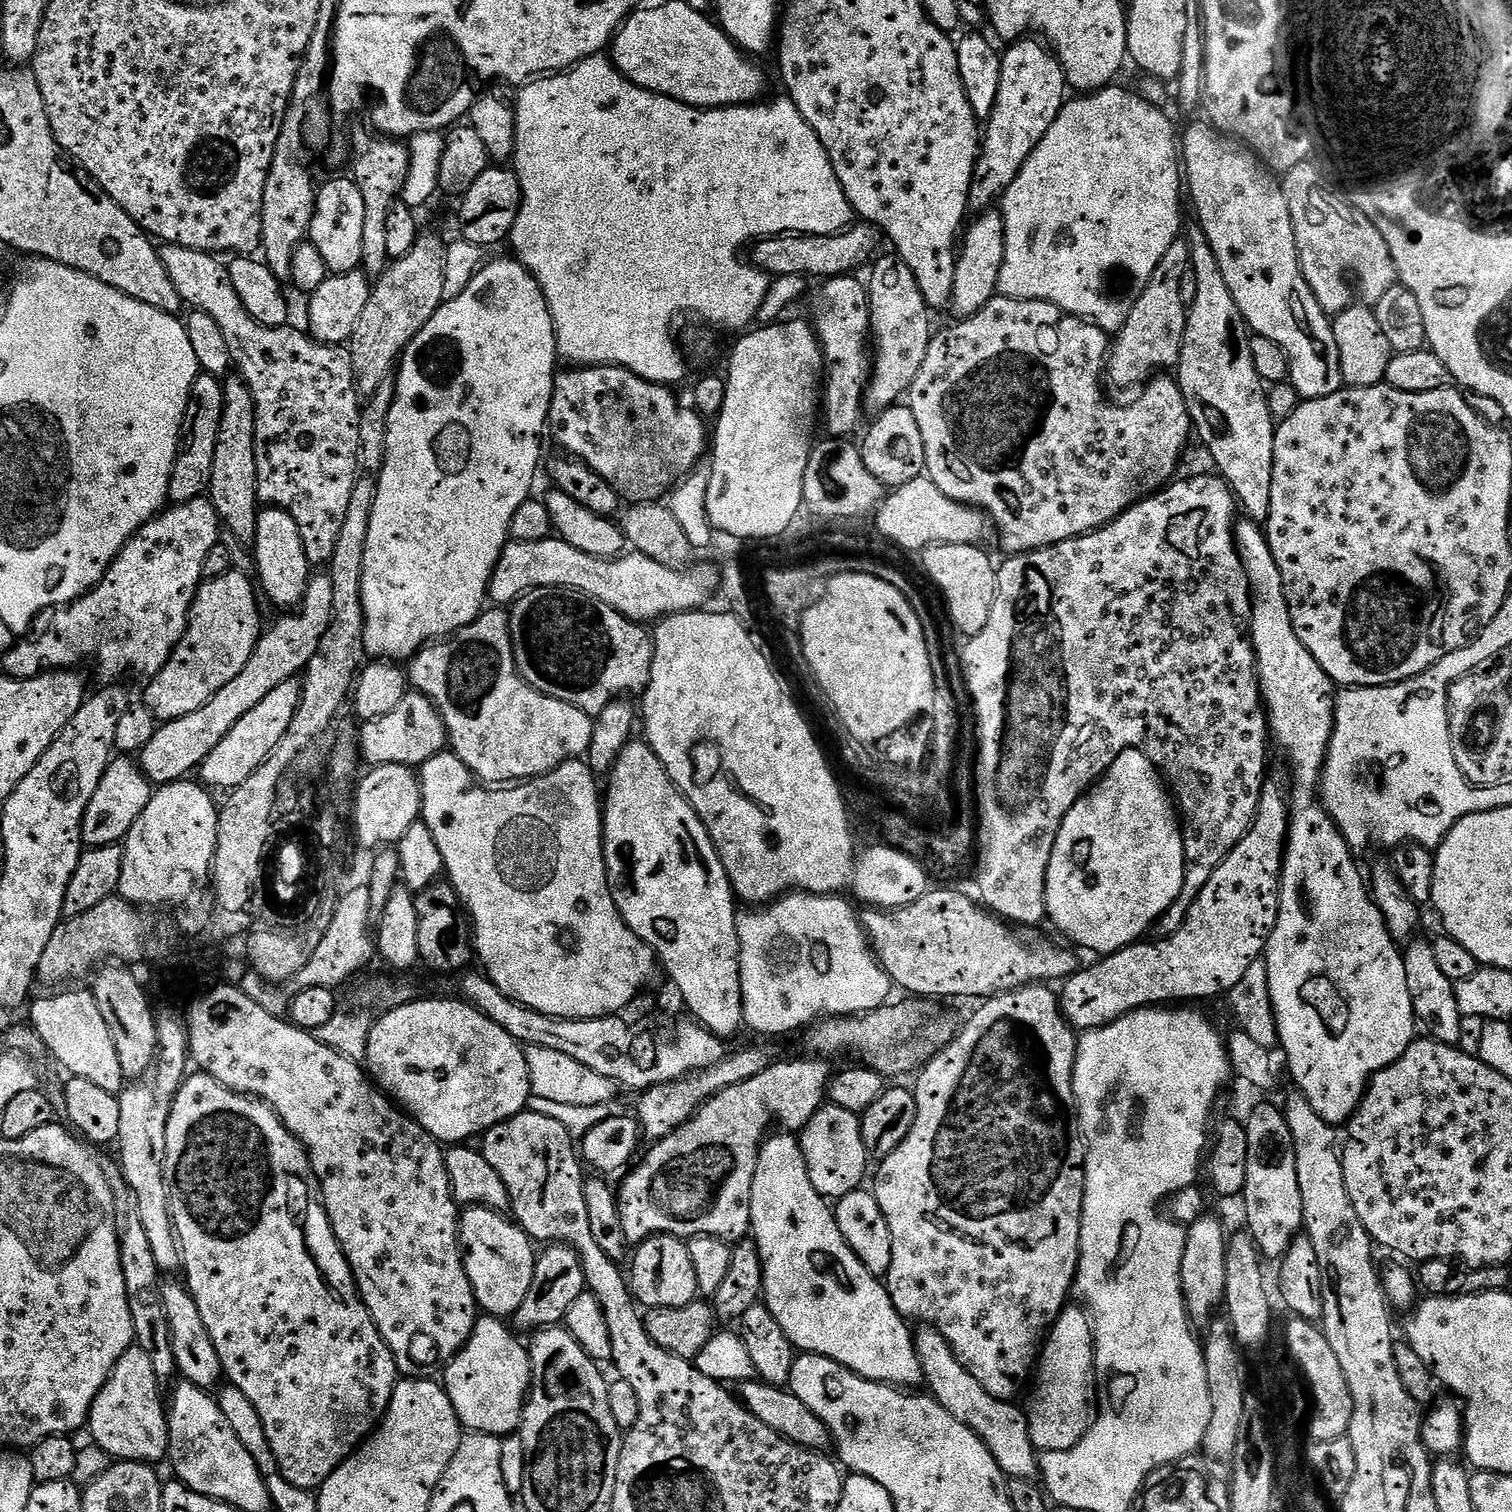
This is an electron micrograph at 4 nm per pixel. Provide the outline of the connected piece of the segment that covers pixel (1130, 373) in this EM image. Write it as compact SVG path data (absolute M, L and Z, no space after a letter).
M1177 238L1166 252L1166 258L1158 262L1158 270L1154 270L1147 284L1143 285L1136 305L1127 313L1124 329L1115 337L1110 348L1110 355L1106 361L1106 384L1116 392L1132 392L1136 387L1147 385L1163 368L1175 369L1180 362L1180 355L1184 349L1186 326L1188 325L1189 305L1182 302L1182 278L1189 275L1192 262L1192 245L1187 239Z

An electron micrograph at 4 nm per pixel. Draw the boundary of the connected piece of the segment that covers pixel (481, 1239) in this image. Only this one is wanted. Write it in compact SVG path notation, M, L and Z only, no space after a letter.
M468 1206L460 1212L460 1251L464 1253L464 1269L470 1278L470 1286L476 1295L476 1303L481 1313L495 1316L497 1318L512 1318L515 1317L516 1312L522 1306L522 1302L526 1302L526 1294L530 1294L530 1282L534 1282L534 1270L536 1269L536 1257L538 1255L537 1249L534 1247L534 1241L531 1236L525 1234L524 1229L516 1223L515 1219L504 1217L503 1211L495 1208L486 1208L483 1206Z

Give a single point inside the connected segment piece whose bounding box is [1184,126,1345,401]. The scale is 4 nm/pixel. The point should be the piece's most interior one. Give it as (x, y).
(1245, 213)

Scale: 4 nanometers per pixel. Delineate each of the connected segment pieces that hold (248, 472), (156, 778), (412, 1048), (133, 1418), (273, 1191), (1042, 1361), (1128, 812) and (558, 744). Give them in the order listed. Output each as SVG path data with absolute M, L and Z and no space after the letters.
M228 378L224 385L224 421L220 427L220 445L214 454L214 474L210 499L218 510L223 527L228 528L248 546L255 545L262 501L258 494L256 454L256 402L243 379Z
M313 575L308 581L308 593L300 601L295 610L289 611L272 629L261 635L259 643L250 662L206 706L194 710L194 714L186 714L177 720L161 723L156 729L154 738L146 742L146 746L138 753L140 771L152 781L153 785L172 784L175 780L191 777L203 764L204 759L232 730L236 723L262 698L287 680L295 680L307 669L314 658L322 638L326 638L328 627L332 625L334 615L333 577Z
M417 998L385 1013L369 1034L366 1061L371 1079L444 1146L471 1141L468 1140L471 1136L479 1137L495 1124L517 1116L529 1107L528 1100L532 1096L528 1063L520 1041L502 1030L502 1026L484 1016L476 1007L463 999L455 999Z
M139 1346L128 1348L126 1354L122 1354L122 1358L118 1358L118 1362L114 1366L110 1378L104 1383L102 1390L98 1394L98 1398L94 1398L94 1402L92 1403L92 1409L88 1415L88 1423L86 1425L87 1431L92 1431L91 1443L95 1447L101 1448L109 1458L116 1462L121 1460L137 1460L139 1464L159 1465L159 1460L163 1461L168 1455L168 1413L166 1411L165 1397L160 1397L160 1388L162 1388L162 1381L154 1374L154 1366L150 1363L150 1354L146 1354L146 1350L142 1350Z
M189 1075L185 1079L172 1103L172 1112L166 1122L164 1182L168 1185L168 1201L172 1210L172 1225L176 1231L176 1244L180 1247L180 1265L185 1276L183 1279L198 1306L198 1314L202 1314L202 1322L206 1322L210 1342L214 1342L214 1350L218 1350L227 1383L242 1390L254 1410L258 1410L258 1418L262 1418L264 1423L268 1445L286 1482L298 1488L316 1490L376 1431L380 1421L384 1419L384 1413L387 1412L388 1403L392 1401L396 1389L396 1359L390 1346L382 1338L370 1310L364 1305L350 1262L344 1249L336 1241L336 1232L328 1221L328 1212L324 1208L318 1173L304 1143L285 1126L280 1115L264 1100L243 1092L233 1092L215 1076L196 1075L200 1076Z
M1065 1307L1056 1320L1056 1327L1048 1333L1034 1372L1036 1389L1032 1392L1032 1401L1026 1404L1032 1446L1049 1453L1077 1448L1094 1423L1092 1403L1096 1400L1098 1381L1096 1333L1089 1313L1083 1307L1072 1307Z
M1128 748L1122 754L1118 754L1115 762L1108 767L1107 772L1081 796L1078 802L1066 814L1062 826L1056 835L1054 850L1050 854L1050 866L1048 867L1048 878L1046 880L1046 902L1048 903L1047 919L1056 923L1060 932L1065 932L1076 944L1089 948L1092 952L1104 952L1100 954L1111 954L1129 948L1131 944L1143 941L1148 932L1148 927L1155 925L1160 917L1166 915L1170 906L1180 897L1184 891L1184 833L1182 831L1182 820L1170 799L1169 789L1166 781L1160 774L1159 768L1150 762L1147 751L1138 748Z
M485 610L479 619L454 636L433 642L420 649L406 668L411 687L435 704L444 720L451 751L462 761L473 777L484 786L512 786L546 776L567 760L583 757L594 734L594 720L588 713L542 694L528 684L520 671L518 644L509 613L504 610Z

